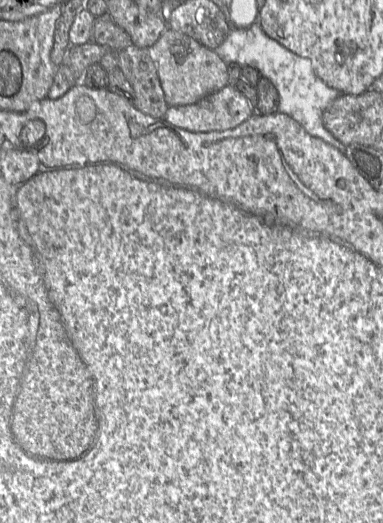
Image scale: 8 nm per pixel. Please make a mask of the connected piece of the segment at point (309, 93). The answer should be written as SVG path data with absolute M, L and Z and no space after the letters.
M258 21L246 28L230 24L226 39L214 51L226 63L257 68L261 76L269 79L277 89L279 112L295 119L310 135L324 140L344 153L345 145L325 128L322 121L325 108L342 93L328 86L316 75L309 59L295 54L267 36Z

